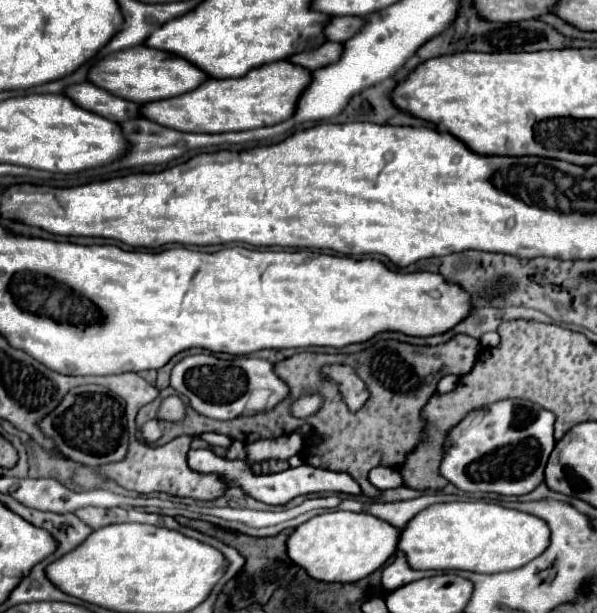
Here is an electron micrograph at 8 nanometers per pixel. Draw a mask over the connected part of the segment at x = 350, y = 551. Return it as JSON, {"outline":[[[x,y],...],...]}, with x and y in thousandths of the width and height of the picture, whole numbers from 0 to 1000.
{"outline":[[[549,834],[499,856],[482,876],[482,909],[523,945],[543,951],[593,951],[630,931],[660,905],[670,863],[613,837]]]}

